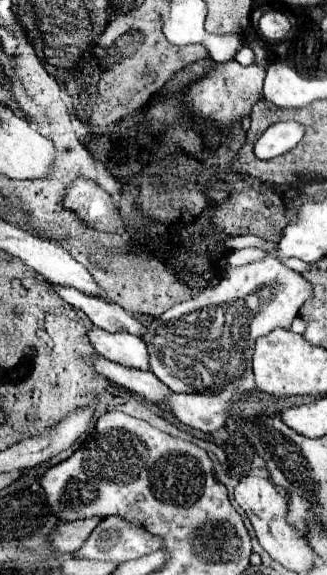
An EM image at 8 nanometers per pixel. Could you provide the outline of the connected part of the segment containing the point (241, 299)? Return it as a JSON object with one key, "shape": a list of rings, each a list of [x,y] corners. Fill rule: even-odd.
{"shape":[[[267,257],[245,267],[227,269],[225,277],[217,287],[207,287],[189,301],[171,307],[161,317],[153,319],[143,333],[147,343],[149,367],[155,377],[165,383],[173,393],[219,393],[243,379],[251,371],[251,357],[255,339],[267,335],[275,327],[289,329],[300,307],[311,297],[311,283],[303,279],[297,271],[285,267],[279,259]]]}

